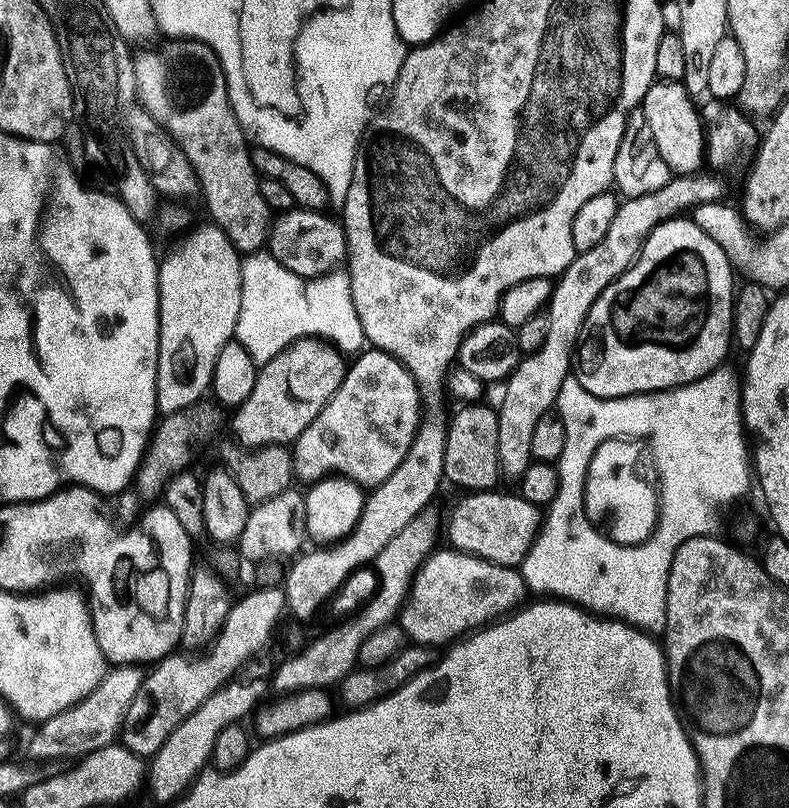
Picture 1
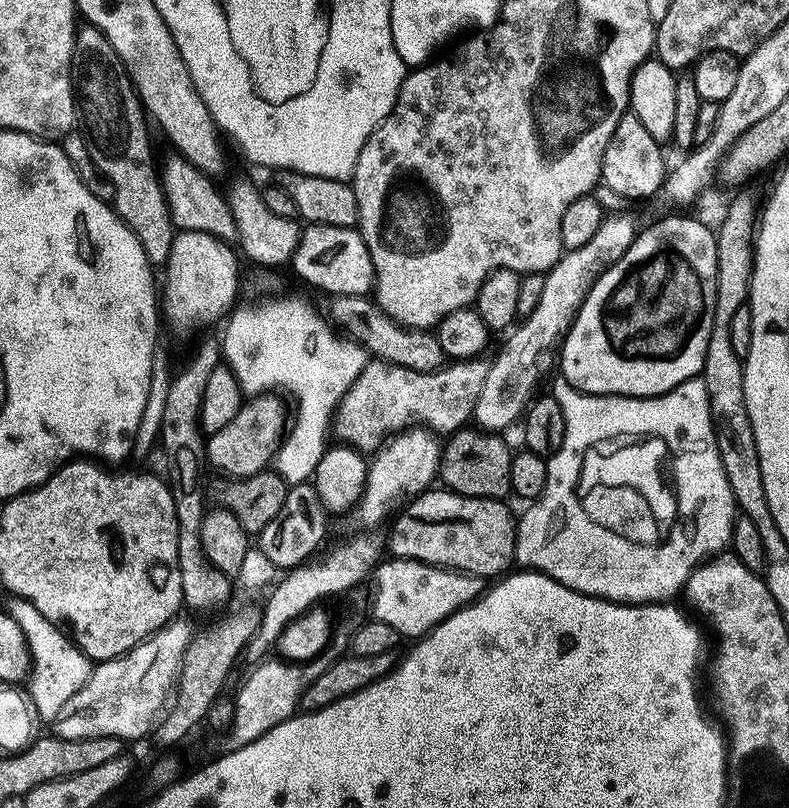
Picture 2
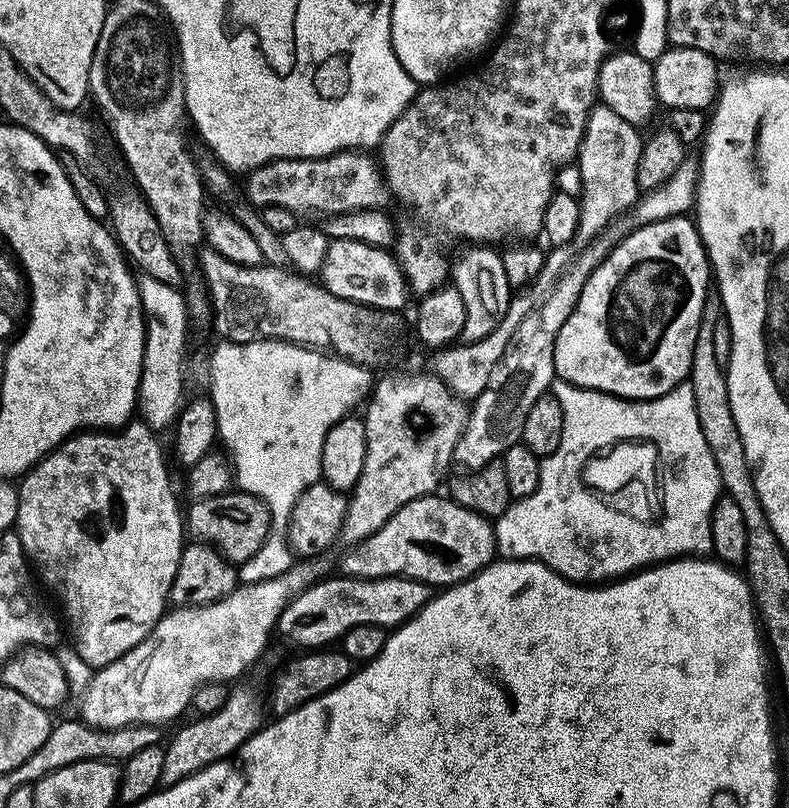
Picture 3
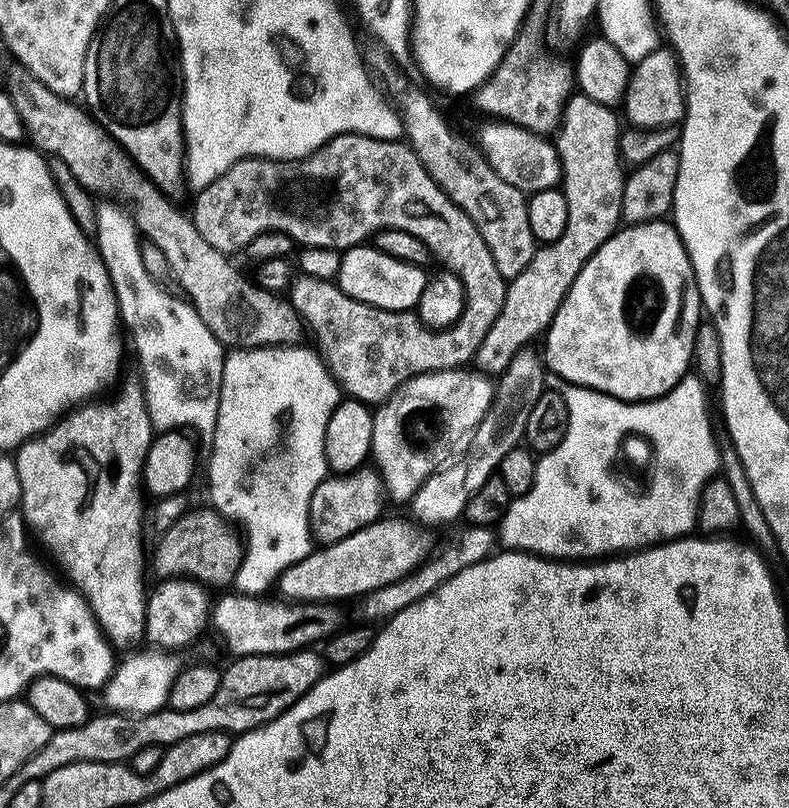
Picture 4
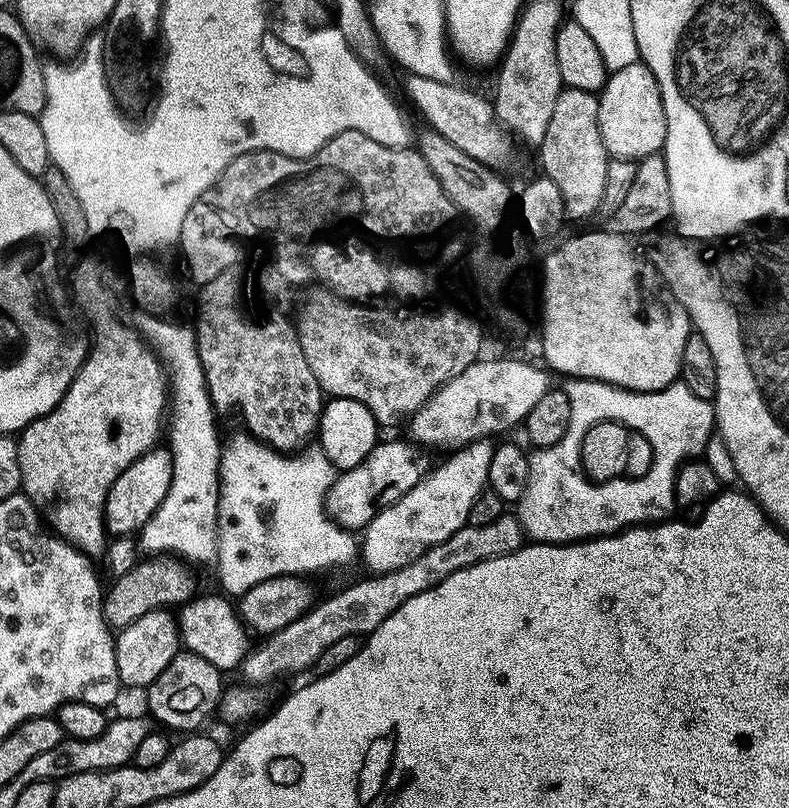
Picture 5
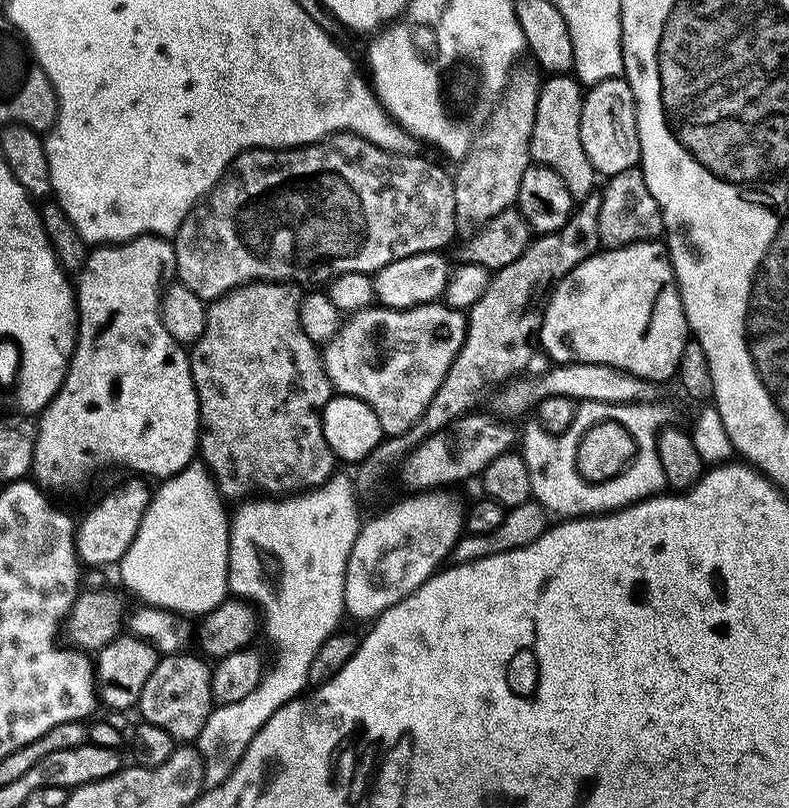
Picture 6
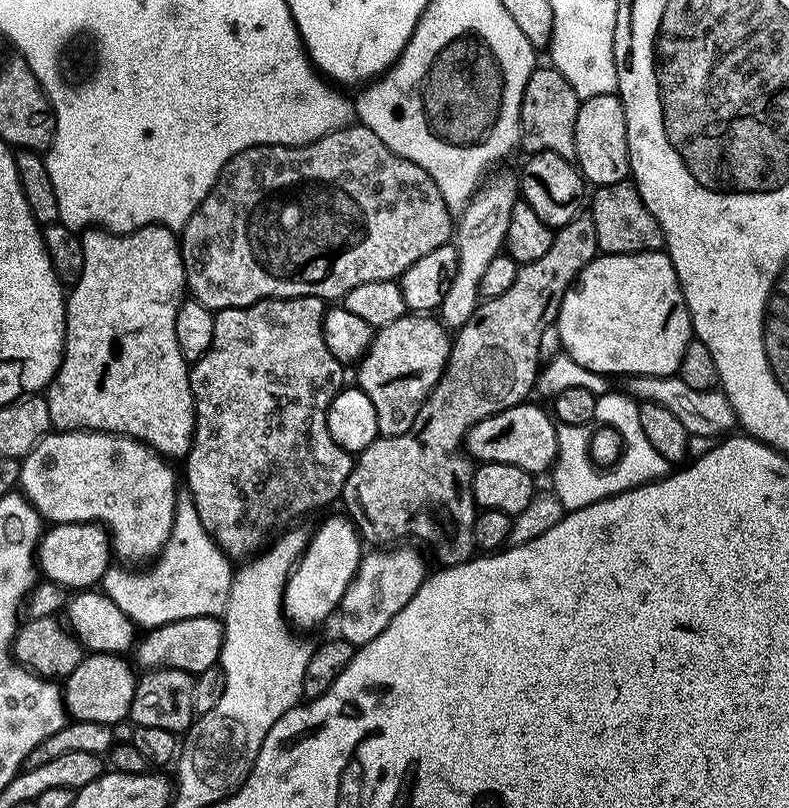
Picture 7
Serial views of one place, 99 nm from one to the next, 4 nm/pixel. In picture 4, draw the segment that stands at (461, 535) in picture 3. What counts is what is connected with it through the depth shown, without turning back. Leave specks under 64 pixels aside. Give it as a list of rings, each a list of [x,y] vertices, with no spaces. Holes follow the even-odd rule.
[[[382,518],[377,524],[366,526],[366,530],[358,530],[358,534],[350,534],[350,538],[337,544],[317,547],[306,559],[280,575],[279,595],[293,604],[359,601],[422,567],[434,551],[433,533],[411,519],[388,519]]]

